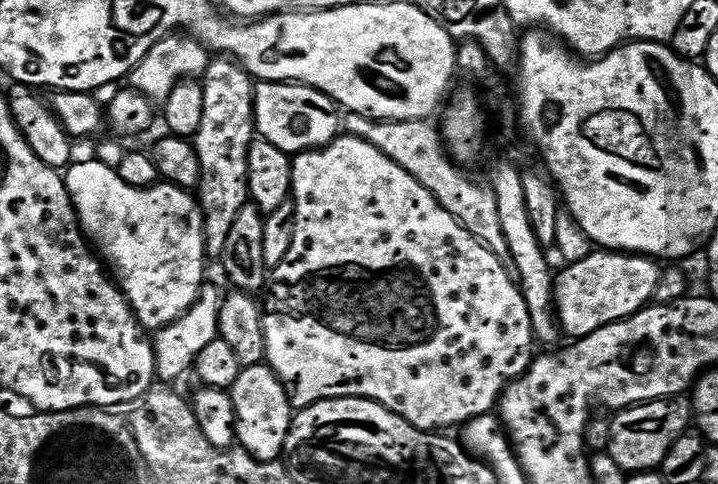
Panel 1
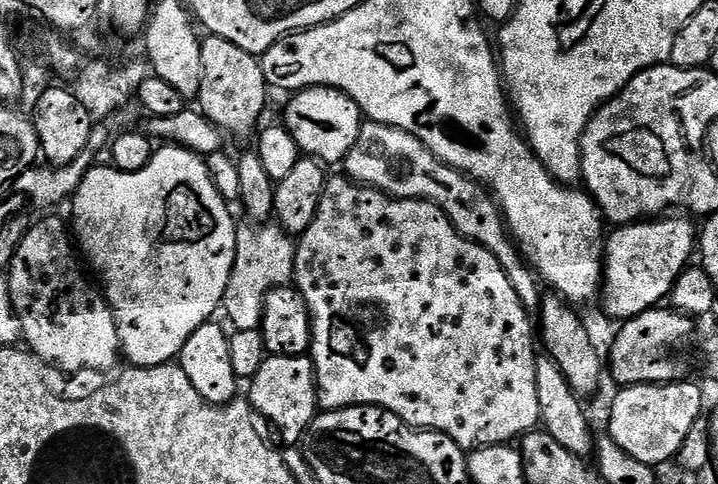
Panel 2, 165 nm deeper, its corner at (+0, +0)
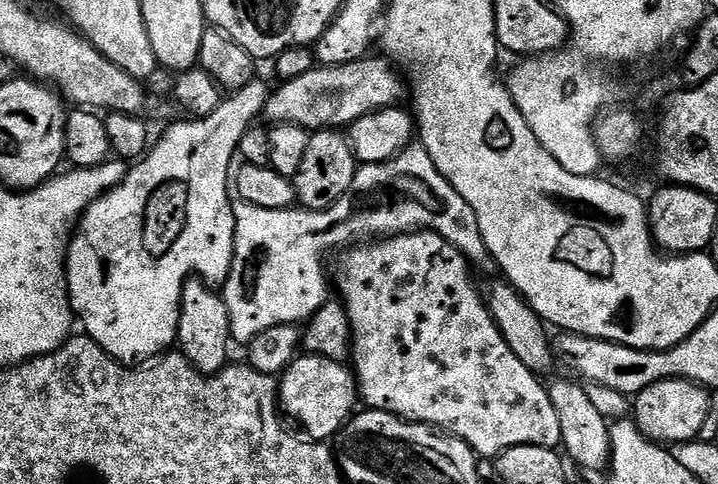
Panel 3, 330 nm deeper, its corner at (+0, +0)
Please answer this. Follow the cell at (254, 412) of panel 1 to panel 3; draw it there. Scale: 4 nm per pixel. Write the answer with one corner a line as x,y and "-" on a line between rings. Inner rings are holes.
311,354
297,355
278,380
278,404
305,428
316,442
328,442
343,429
357,411
358,385
355,375
338,360

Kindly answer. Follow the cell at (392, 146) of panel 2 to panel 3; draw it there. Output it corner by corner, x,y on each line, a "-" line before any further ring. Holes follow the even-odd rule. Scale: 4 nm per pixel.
419,142
409,144
392,160
381,164
360,164
354,174
352,189
342,194
342,198
338,198
338,202
331,204
325,212
309,212
299,206
266,210
262,206
236,202
233,203
232,213
236,219
234,258
228,281
222,286
222,295
226,310
230,314
232,340
240,343
240,346
247,345
249,340
262,334
262,330
270,330
270,326
299,325
311,320
322,303
320,263
324,260
324,251
327,248
339,249
349,242
364,242
376,237
387,238
398,236
401,232
417,230
437,232
455,248
467,250
469,253
481,251
482,248
478,218
474,218
474,210
470,210
466,198
462,198
462,194
458,194
458,190
454,190
454,186
450,186
446,178
442,178
436,163

